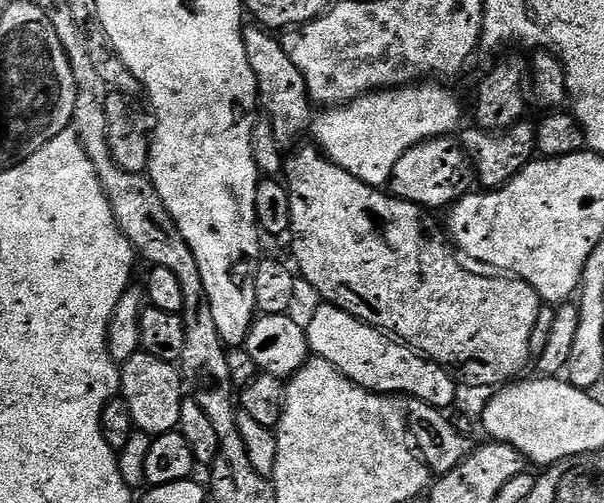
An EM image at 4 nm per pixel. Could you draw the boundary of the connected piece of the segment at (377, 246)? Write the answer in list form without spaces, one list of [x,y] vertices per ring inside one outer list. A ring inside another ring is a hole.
[[[296,146],[290,152],[292,155],[288,154],[285,159],[285,186],[289,193],[289,209],[291,210],[289,239],[292,239],[291,251],[295,254],[296,264],[294,263],[294,266],[301,276],[302,282],[304,279],[320,295],[320,300],[323,303],[331,303],[335,307],[339,307],[345,313],[365,321],[369,326],[387,332],[388,335],[398,339],[400,343],[405,343],[419,354],[432,359],[434,363],[440,363],[442,367],[446,367],[455,376],[460,384],[468,383],[471,387],[491,387],[490,389],[495,389],[500,385],[512,382],[516,377],[522,376],[524,374],[524,372],[522,373],[523,366],[526,365],[527,359],[532,358],[533,325],[537,325],[537,317],[541,306],[539,294],[524,279],[518,277],[508,277],[503,273],[478,275],[475,271],[466,271],[459,264],[460,256],[453,250],[448,236],[442,230],[439,232],[435,228],[434,221],[427,216],[430,214],[424,208],[404,199],[397,199],[386,190],[365,185],[365,181],[353,177],[353,173],[341,169],[341,165],[337,165],[332,159],[327,158],[318,146],[303,146]]]

